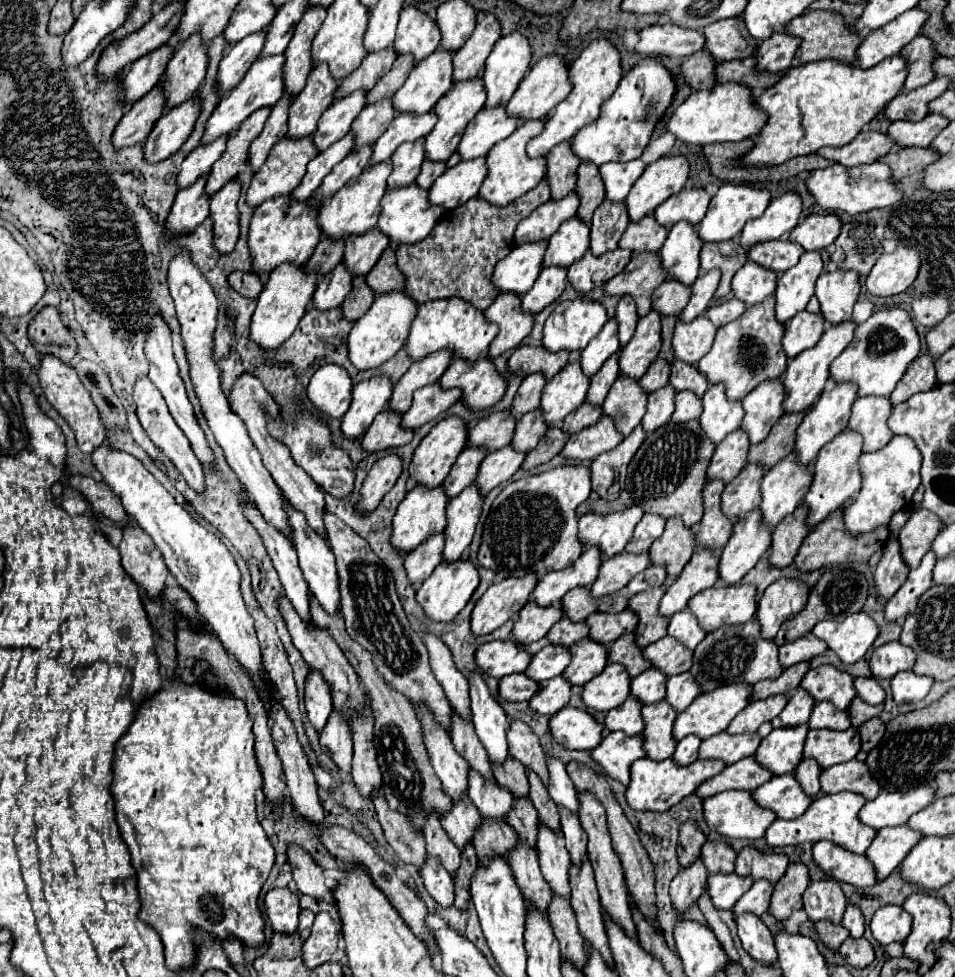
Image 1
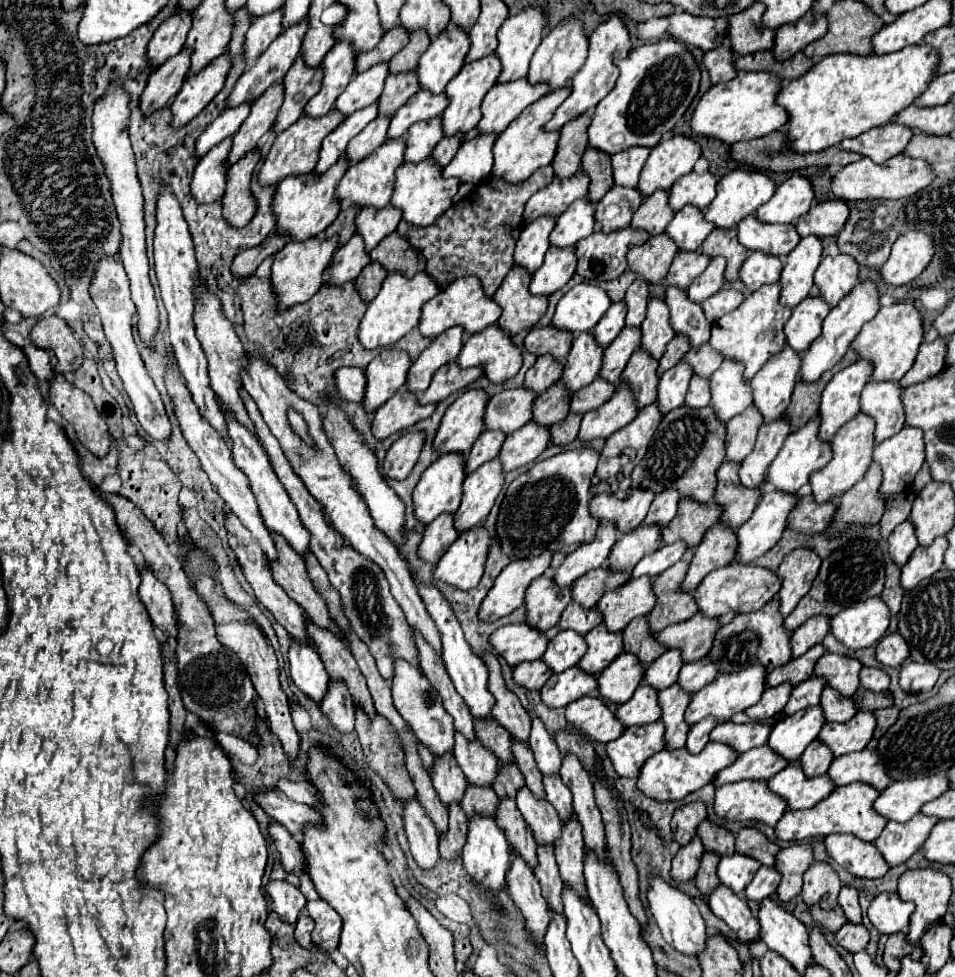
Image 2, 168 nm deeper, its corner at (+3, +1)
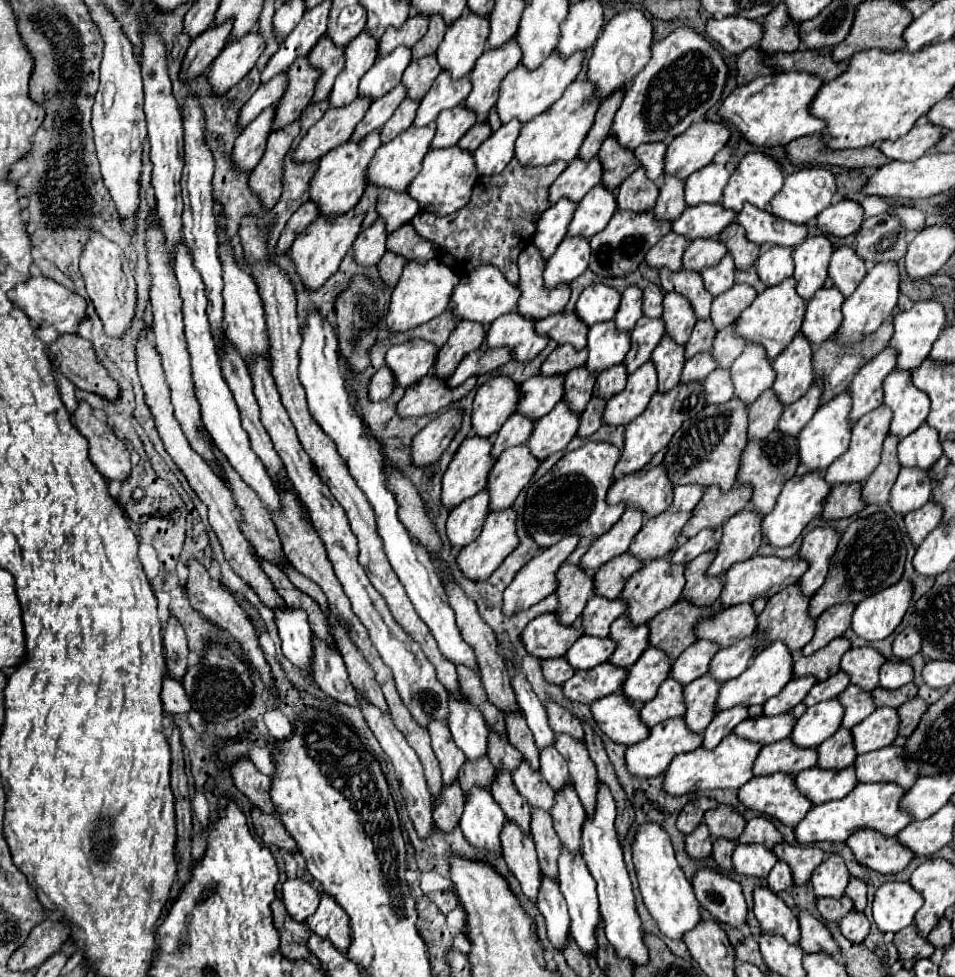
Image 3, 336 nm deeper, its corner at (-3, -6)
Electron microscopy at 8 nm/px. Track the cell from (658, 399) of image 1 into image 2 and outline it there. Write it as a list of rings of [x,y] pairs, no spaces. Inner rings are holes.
[[[679,362],[677,366],[669,368],[661,376],[657,404],[659,404],[659,408],[661,408],[663,414],[667,414],[673,408],[677,408],[677,406],[683,404],[691,376],[693,376],[693,368],[689,368],[689,364],[685,364],[685,362]]]

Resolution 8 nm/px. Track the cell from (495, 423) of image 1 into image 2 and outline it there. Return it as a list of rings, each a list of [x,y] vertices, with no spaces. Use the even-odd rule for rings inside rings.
[[[513,388],[495,394],[489,400],[485,412],[485,428],[487,430],[503,430],[505,434],[515,432],[521,424],[527,424],[533,418],[533,400],[537,394],[529,392],[529,388]]]

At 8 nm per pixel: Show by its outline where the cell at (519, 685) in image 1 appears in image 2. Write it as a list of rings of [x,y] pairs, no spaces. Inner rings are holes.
[[[543,660],[533,662],[521,662],[513,670],[513,678],[519,686],[525,686],[529,690],[539,690],[549,678],[553,676],[553,670]]]

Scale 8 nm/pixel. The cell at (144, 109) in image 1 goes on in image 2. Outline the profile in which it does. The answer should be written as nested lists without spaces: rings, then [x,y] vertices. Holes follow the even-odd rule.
[[[183,48],[179,54],[165,60],[149,76],[147,88],[141,94],[141,110],[145,112],[145,116],[149,116],[149,112],[163,108],[181,90],[181,84],[185,82],[187,72],[191,68],[191,52],[193,50]]]

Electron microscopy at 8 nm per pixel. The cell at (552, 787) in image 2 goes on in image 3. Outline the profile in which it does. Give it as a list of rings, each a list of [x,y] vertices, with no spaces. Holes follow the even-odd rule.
[[[551,747],[551,751],[541,751],[541,775],[553,787],[553,791],[563,791],[569,785],[569,771],[565,759]]]

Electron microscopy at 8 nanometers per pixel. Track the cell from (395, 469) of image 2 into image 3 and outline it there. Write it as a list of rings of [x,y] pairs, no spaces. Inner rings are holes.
[[[451,409],[437,415],[425,429],[421,429],[411,443],[411,463],[415,467],[433,465],[449,447],[453,435],[461,427],[461,413]]]

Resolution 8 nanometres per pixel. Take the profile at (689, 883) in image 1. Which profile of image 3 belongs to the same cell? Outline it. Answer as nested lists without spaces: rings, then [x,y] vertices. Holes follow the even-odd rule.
[[[701,823],[691,835],[687,835],[685,853],[695,861],[707,859],[711,855],[711,837],[709,837],[709,831],[707,831],[705,823]]]

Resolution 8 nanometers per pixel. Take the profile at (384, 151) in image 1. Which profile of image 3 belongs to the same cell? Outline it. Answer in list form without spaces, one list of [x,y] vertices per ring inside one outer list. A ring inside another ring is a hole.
[[[439,75],[433,83],[433,87],[429,89],[429,93],[421,99],[417,115],[413,125],[415,127],[425,127],[431,121],[437,119],[437,115],[445,109],[453,109],[459,103],[463,103],[463,99],[467,97],[467,91],[471,91],[471,83],[467,83],[467,77],[459,79],[459,83],[451,83],[449,75]]]

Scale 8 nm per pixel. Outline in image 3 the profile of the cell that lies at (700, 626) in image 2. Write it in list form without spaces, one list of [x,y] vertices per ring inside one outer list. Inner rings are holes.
[[[743,603],[743,607],[729,607],[713,617],[699,619],[695,625],[697,639],[709,639],[719,647],[731,647],[745,637],[749,637],[757,627],[757,617],[751,611],[751,605]]]

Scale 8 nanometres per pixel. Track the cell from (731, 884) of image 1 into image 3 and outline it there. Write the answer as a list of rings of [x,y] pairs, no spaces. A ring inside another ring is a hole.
[[[737,845],[737,849],[733,851],[733,867],[739,875],[745,877],[765,879],[775,863],[775,853],[759,845]]]

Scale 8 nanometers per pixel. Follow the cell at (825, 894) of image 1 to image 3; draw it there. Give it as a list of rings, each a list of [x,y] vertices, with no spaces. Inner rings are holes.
[[[827,855],[811,877],[813,893],[817,899],[821,897],[841,899],[847,883],[849,883],[849,871],[839,855]]]

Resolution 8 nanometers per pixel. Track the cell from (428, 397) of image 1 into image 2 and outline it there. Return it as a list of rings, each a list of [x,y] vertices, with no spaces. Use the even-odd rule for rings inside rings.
[[[451,360],[435,372],[431,386],[419,396],[419,402],[421,404],[431,404],[431,402],[437,404],[437,402],[445,400],[447,396],[451,396],[453,392],[469,386],[479,376],[481,376],[481,368],[457,368],[457,362]]]

